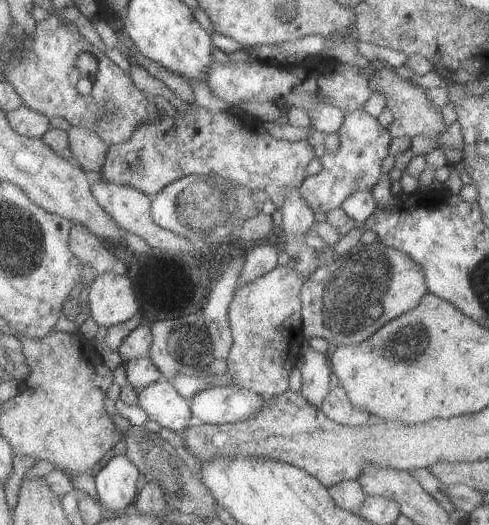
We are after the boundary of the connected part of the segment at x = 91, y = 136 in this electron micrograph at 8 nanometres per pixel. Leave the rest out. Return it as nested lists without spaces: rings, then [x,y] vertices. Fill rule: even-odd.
[[[75,126],[70,130],[70,139],[77,162],[87,172],[99,172],[103,176],[110,153],[108,142],[98,132]]]

